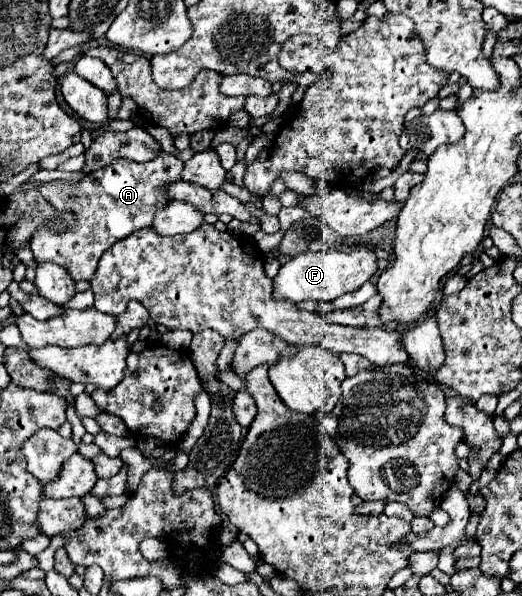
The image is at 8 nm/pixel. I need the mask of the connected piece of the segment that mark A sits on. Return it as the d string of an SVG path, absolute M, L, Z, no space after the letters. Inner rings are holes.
M160 151L160 153L156 153L156 157L152 161L146 161L146 163L134 163L130 159L118 159L118 161L110 163L108 167L102 167L102 169L98 169L94 173L88 173L80 181L80 185L72 189L70 197L68 197L68 185L64 185L64 183L52 181L52 183L40 185L38 187L40 195L44 199L48 199L48 203L58 211L58 217L56 219L46 219L38 227L38 231L32 235L30 249L34 253L34 259L38 263L52 261L52 263L64 267L72 275L74 281L92 281L92 277L96 273L98 259L108 247L112 247L116 241L124 239L126 235L132 235L134 231L140 231L144 227L152 227L154 215L158 213L158 209L162 209L162 207L166 207L170 203L168 183L180 181L182 171L184 171L184 161L182 159L178 159L176 155ZM66 211L74 213L74 223L72 225L68 225L64 221Z

